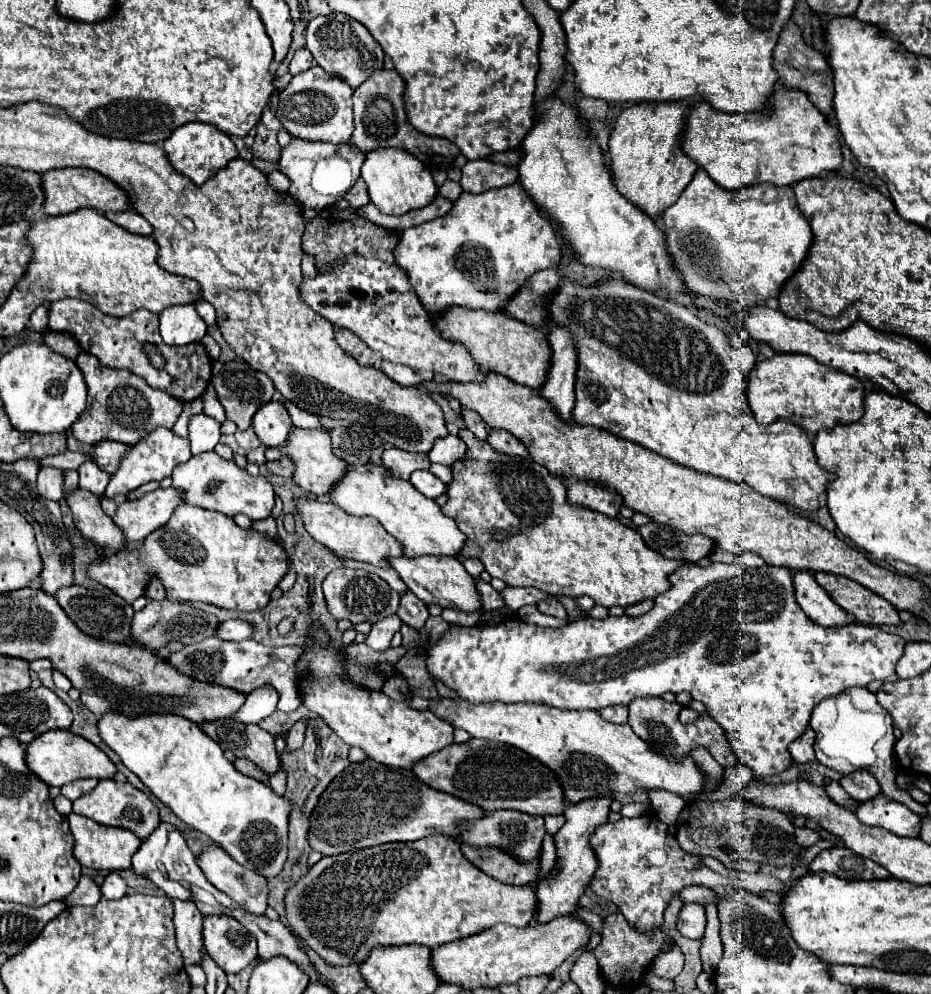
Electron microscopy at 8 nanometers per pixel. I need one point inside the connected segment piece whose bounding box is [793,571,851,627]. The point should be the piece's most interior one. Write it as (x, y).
(818, 605)

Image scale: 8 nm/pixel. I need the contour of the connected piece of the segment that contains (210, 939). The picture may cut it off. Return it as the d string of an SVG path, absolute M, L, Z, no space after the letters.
M205 917L203 945L225 973L239 973L257 957L257 939L233 917Z

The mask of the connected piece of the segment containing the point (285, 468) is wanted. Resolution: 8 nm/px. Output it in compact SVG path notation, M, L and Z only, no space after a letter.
M285 457L285 461L269 461L267 463L267 469L277 473L277 475L283 475L283 477L291 477L293 475L293 461L289 461L289 457Z

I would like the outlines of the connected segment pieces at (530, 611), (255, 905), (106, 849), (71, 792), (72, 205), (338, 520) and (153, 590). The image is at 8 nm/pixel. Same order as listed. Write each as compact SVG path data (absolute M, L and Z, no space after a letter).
M537 605L523 606L521 609L519 609L518 615L521 617L521 619L523 619L523 621L527 621L527 623L539 625L542 627L559 628L568 624L568 620L566 619L559 619L542 614L537 609Z
M209 845L197 859L209 883L227 893L233 901L237 901L245 911L263 915L267 909L267 879L257 875L251 869L245 869L237 861L233 861L225 849L217 845Z
M71 813L67 819L71 825L71 833L75 837L73 853L83 867L105 869L105 871L113 871L113 869L121 871L121 869L131 867L131 857L137 853L137 849L143 843L135 833L129 833L127 829L117 829L117 827L105 827L93 819L87 819L87 817L81 817L75 813Z
M79 779L79 781L73 781L73 783L69 783L69 785L63 785L63 787L61 787L61 793L63 793L67 799L75 801L75 799L79 799L81 795L89 793L89 791L93 789L93 785L97 785L95 779Z
M65 167L65 169L53 169L41 173L41 187L45 189L45 215L63 215L71 213L83 207L93 207L99 211L119 211L119 209L131 209L129 197L119 185L115 185L105 175L91 171L91 169L77 169L77 167Z
M293 497L293 501L297 503L297 515L303 519L303 525L307 529L307 533L319 541L321 545L325 545L327 549L335 551L337 555L355 559L355 561L363 561L363 563L371 563L377 567L387 567L389 563L385 561L387 555L403 555L403 549L399 545L399 541L394 537L389 537L389 533L385 533L385 529L381 529L381 525L377 525L377 521L373 521L373 517L353 517L351 513L341 511L341 507L333 505L331 501L317 501L317 499L309 499L309 497Z
M153 578L149 582L149 587L147 587L147 593L145 593L149 599L153 599L153 601L161 601L161 599L166 598L165 589L161 587L161 583L159 583L159 579Z

